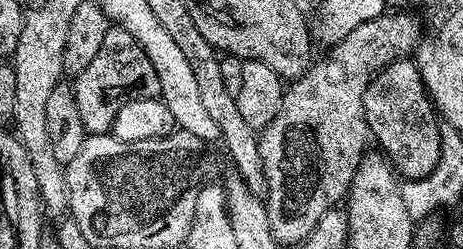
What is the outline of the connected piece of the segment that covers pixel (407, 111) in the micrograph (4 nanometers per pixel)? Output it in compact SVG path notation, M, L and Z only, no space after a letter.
M414 58L395 59L385 69L381 69L375 74L375 78L365 89L363 104L370 138L374 142L376 139L383 146L380 147L382 154L387 156L392 168L407 181L423 179L427 174L432 173L441 157L441 133L439 132L441 123L430 96L423 86L419 64L415 62Z

